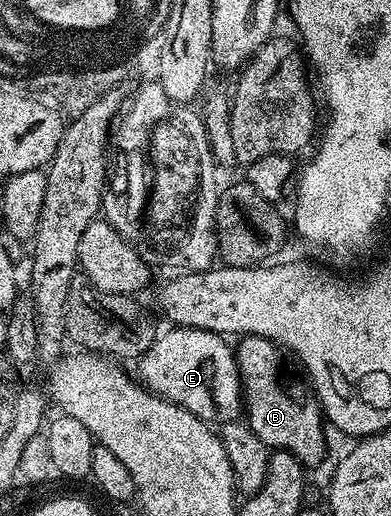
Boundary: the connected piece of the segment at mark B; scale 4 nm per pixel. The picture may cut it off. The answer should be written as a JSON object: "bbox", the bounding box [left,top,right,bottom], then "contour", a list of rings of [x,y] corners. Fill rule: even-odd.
{"bbox":[236,334,326,468],"contour":[[[255,334],[243,337],[236,346],[238,374],[242,378],[244,395],[244,418],[251,432],[267,448],[292,453],[306,468],[318,466],[326,458],[326,430],[324,415],[317,401],[297,402],[282,387],[278,373],[282,362],[278,359],[279,347]],[[323,426],[323,427],[322,427]],[[326,429],[326,430],[325,430]]]}

